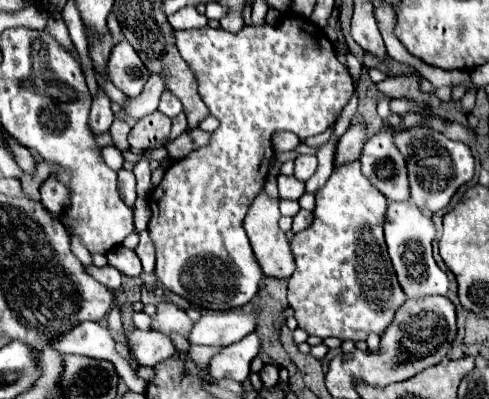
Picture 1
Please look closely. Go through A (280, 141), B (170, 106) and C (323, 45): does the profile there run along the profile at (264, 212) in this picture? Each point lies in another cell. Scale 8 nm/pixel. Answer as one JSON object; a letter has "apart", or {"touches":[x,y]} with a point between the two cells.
{"A":"apart","B":"apart","C":{"touches":[247,235]}}

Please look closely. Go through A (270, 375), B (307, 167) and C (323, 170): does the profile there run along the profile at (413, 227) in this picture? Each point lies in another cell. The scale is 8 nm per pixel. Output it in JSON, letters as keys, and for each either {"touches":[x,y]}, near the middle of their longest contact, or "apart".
{"A":"apart","B":"apart","C":"apart"}

